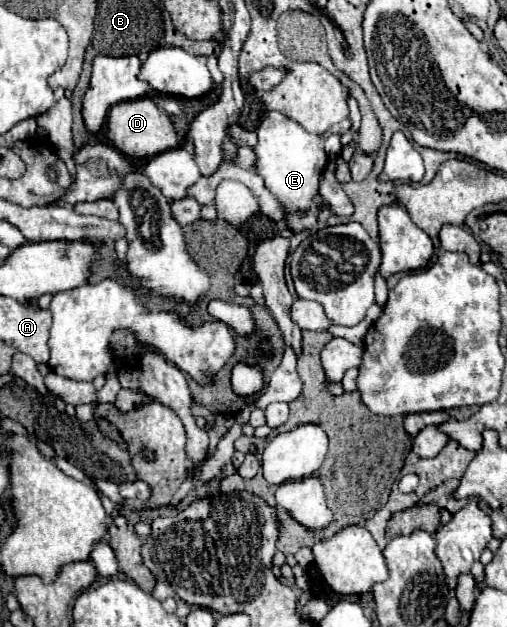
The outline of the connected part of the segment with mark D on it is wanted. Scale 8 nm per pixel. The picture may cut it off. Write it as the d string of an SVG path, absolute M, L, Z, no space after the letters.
M149 96L114 105L108 111L106 127L108 127L108 139L114 143L114 147L118 151L122 151L128 157L138 157L138 159L140 157L154 157L162 151L178 147L178 135L174 131L170 117L164 111L160 111Z

